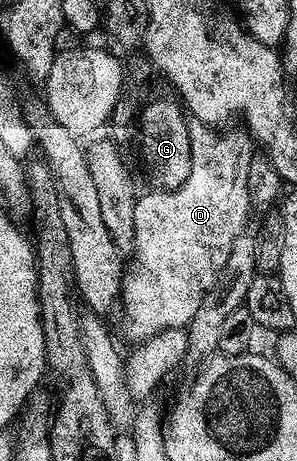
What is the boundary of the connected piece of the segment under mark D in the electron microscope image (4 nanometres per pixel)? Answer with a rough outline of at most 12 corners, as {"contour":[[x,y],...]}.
{"contour":[[191,124],[190,175],[134,205],[133,341],[187,328],[252,207],[247,130]]}

